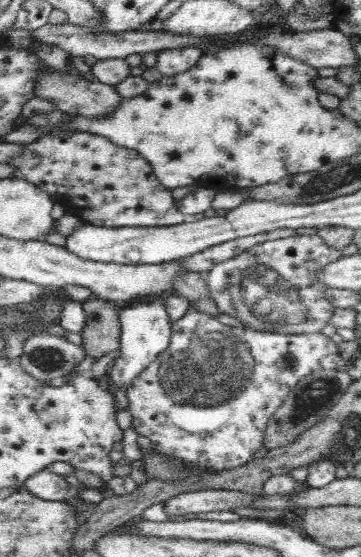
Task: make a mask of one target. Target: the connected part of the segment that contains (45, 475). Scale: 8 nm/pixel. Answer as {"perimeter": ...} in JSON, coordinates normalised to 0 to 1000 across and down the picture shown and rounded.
{"perimeter":[[[133,842],[80,856],[66,871],[91,890],[114,898],[180,899],[191,883],[191,864],[183,864],[180,855],[139,847]]]}

